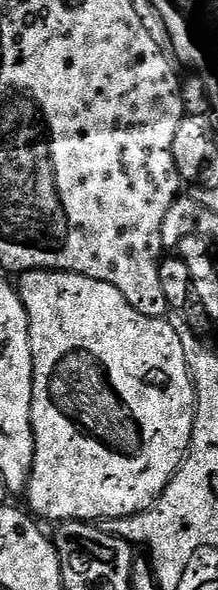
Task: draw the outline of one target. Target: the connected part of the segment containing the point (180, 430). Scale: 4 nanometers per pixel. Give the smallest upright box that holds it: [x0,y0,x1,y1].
[16,269,197,523]

